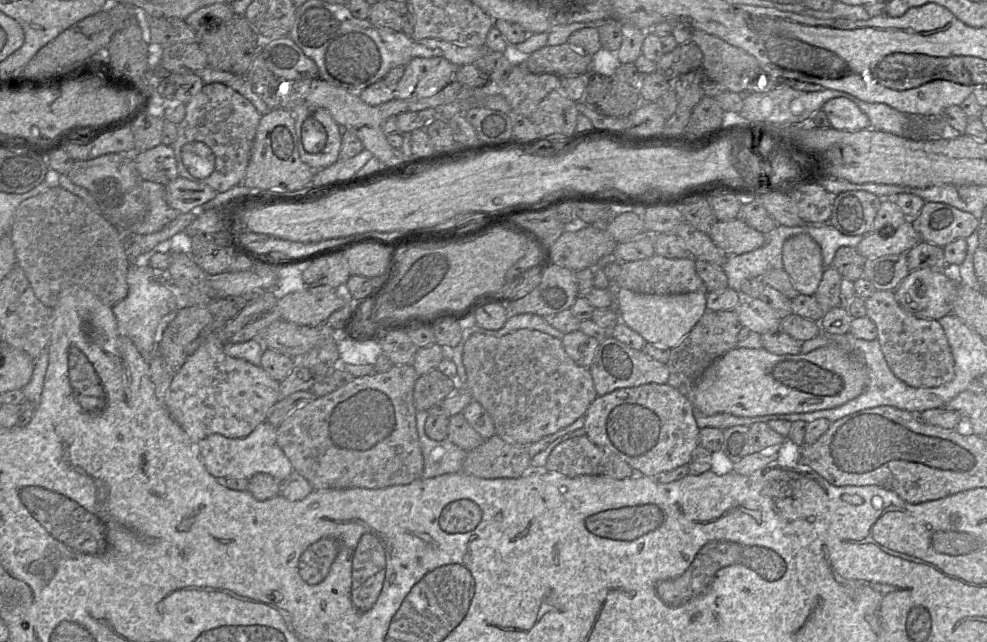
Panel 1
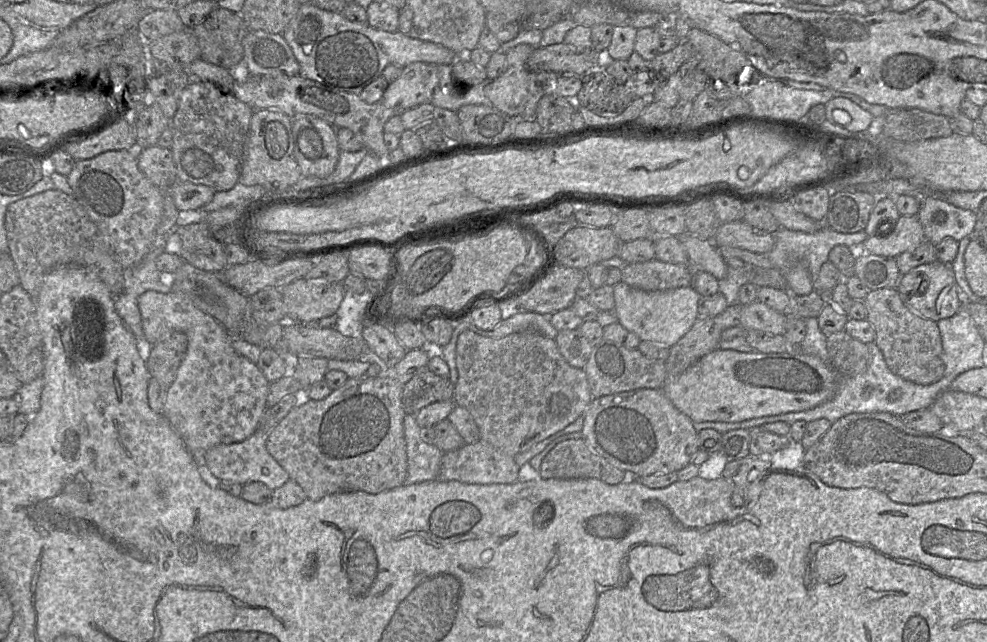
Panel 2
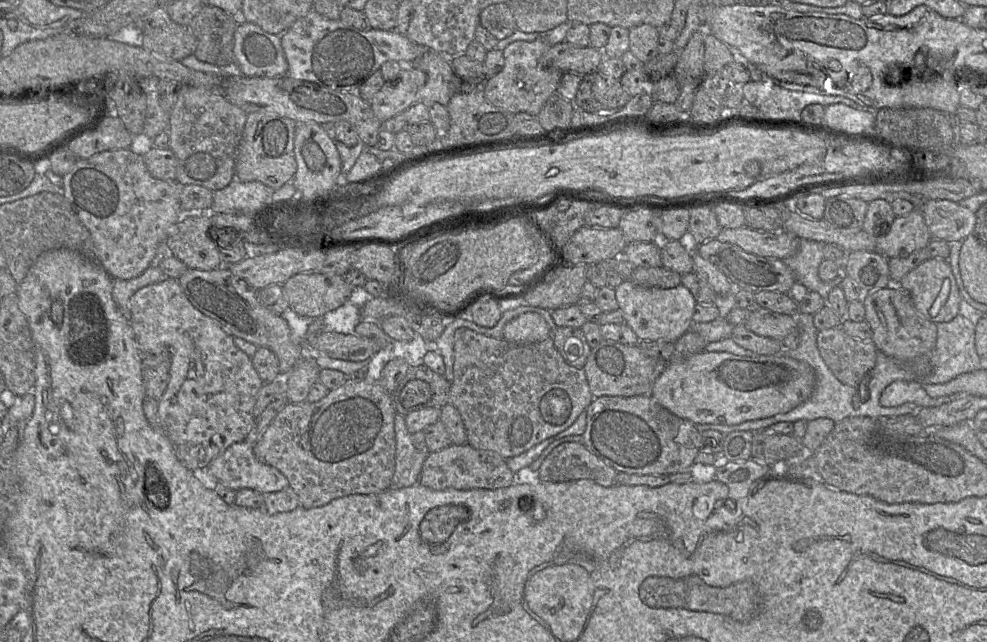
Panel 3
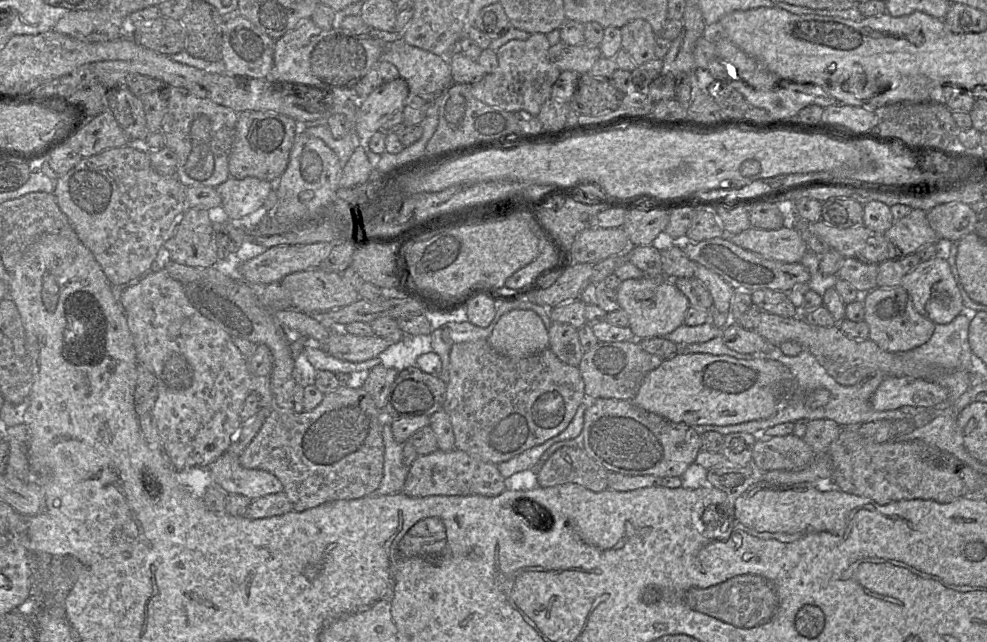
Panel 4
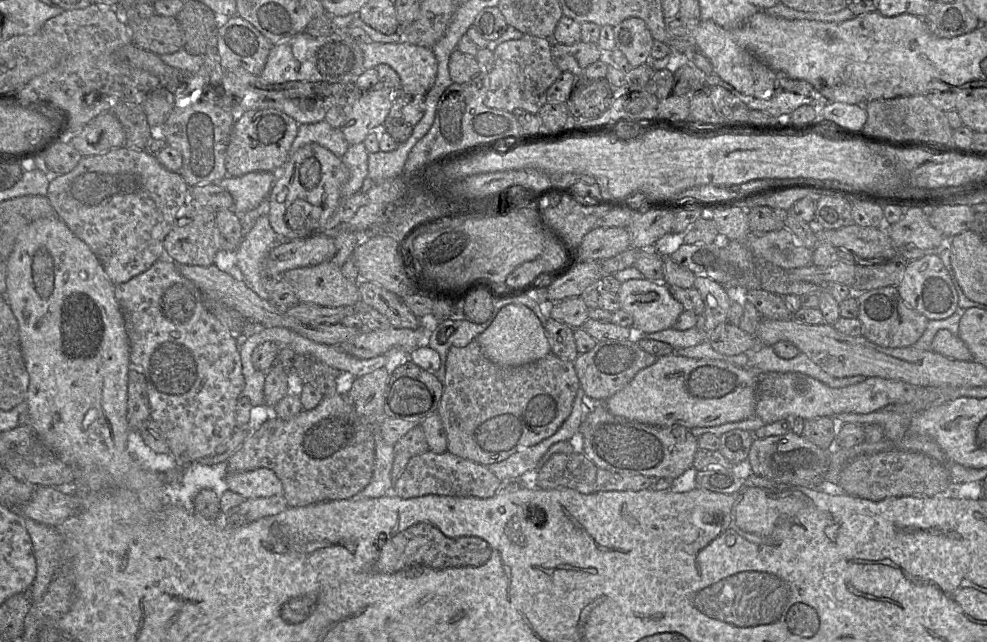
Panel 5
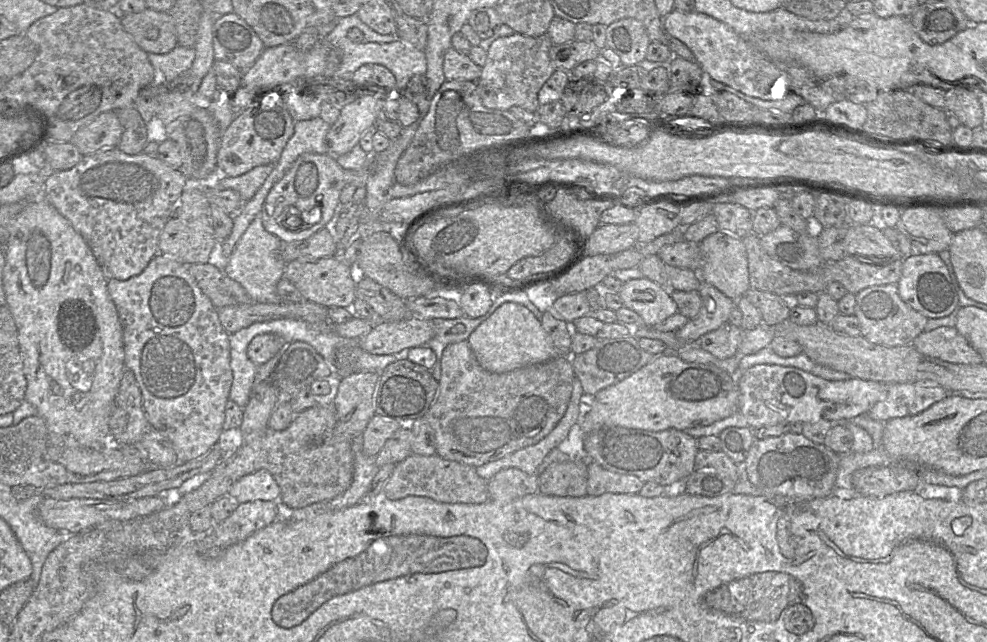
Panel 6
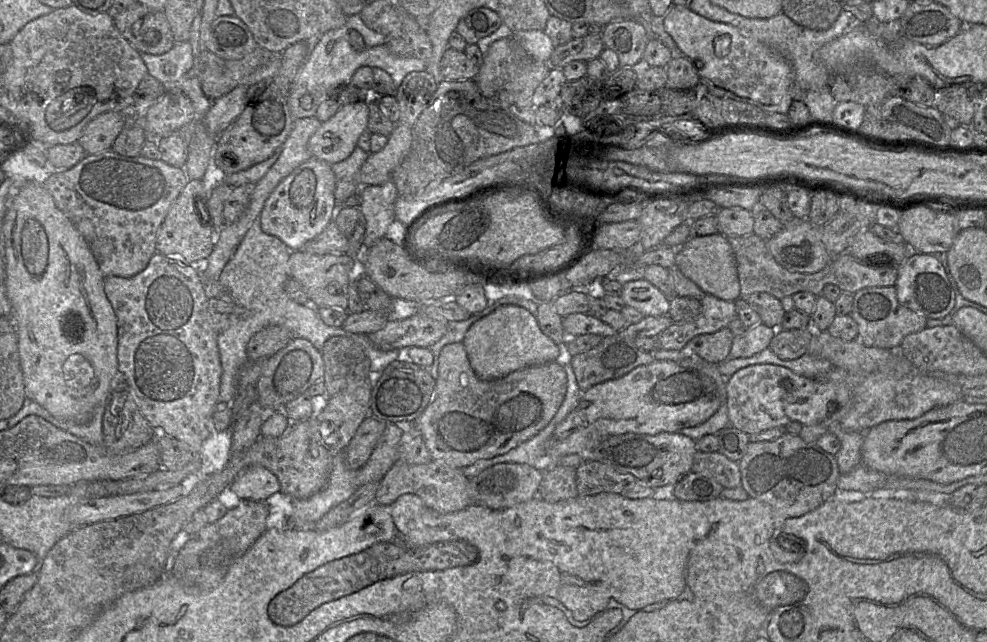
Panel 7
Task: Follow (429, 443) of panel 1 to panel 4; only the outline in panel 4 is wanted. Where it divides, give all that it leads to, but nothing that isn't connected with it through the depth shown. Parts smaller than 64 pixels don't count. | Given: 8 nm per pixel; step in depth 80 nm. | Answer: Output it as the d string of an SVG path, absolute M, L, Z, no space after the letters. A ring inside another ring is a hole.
M383 420L384 469L383 478L376 494L394 494L402 491L408 469L403 463L403 444L397 442L392 434L389 421Z

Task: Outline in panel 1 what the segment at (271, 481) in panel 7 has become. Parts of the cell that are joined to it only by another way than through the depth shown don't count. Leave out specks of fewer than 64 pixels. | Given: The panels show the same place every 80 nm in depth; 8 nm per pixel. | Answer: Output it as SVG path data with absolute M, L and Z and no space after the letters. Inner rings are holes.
M265 421L244 438L232 439L220 434L211 434L196 446L206 469L215 478L250 479L257 473L266 473L282 482L294 470L289 459L277 444L276 431L276 427Z

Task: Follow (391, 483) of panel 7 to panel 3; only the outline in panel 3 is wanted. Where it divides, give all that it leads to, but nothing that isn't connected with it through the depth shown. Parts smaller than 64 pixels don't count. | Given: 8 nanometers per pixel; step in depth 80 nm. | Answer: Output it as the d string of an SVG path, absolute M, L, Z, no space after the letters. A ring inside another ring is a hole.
M463 444L450 445L436 452L429 452L418 483L433 490L494 490L512 485L513 476L514 473L507 466L506 460L497 453Z

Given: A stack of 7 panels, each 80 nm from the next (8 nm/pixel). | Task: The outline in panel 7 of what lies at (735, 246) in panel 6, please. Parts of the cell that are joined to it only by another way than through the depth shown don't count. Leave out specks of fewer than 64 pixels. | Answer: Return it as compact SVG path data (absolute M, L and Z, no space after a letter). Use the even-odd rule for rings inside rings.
M721 233L695 236L689 239L680 248L677 248L675 267L706 294L725 301L736 301L740 298L740 282L735 256L728 237Z

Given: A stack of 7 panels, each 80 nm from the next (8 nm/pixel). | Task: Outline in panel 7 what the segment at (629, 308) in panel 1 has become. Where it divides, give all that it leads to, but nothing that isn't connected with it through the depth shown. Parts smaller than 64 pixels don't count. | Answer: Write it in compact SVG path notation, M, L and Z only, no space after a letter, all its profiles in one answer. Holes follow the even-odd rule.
M644 278L623 284L621 297L644 316L667 315L670 307L670 299Z

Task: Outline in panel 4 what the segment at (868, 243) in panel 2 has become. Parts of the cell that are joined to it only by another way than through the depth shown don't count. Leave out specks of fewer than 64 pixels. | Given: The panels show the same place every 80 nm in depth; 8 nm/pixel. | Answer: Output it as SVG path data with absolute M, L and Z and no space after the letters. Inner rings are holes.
M912 209L884 232L899 255L915 254L922 246L939 242L939 237L928 223L926 213L921 209Z

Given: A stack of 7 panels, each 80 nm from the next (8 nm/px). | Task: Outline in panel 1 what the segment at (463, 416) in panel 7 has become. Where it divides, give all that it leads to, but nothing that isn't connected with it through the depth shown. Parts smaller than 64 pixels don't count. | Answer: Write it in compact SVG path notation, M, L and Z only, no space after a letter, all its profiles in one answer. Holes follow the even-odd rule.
M520 329L508 333L502 337L493 337L474 333L464 344L462 362L466 371L466 381L464 388L469 390L473 397L473 401L481 404L491 416L495 426L495 435L513 444L528 446L548 435L557 432L560 429L565 428L566 426L576 421L579 417L584 416L589 405L598 396L589 368L577 365L566 353L561 340L537 330Z

